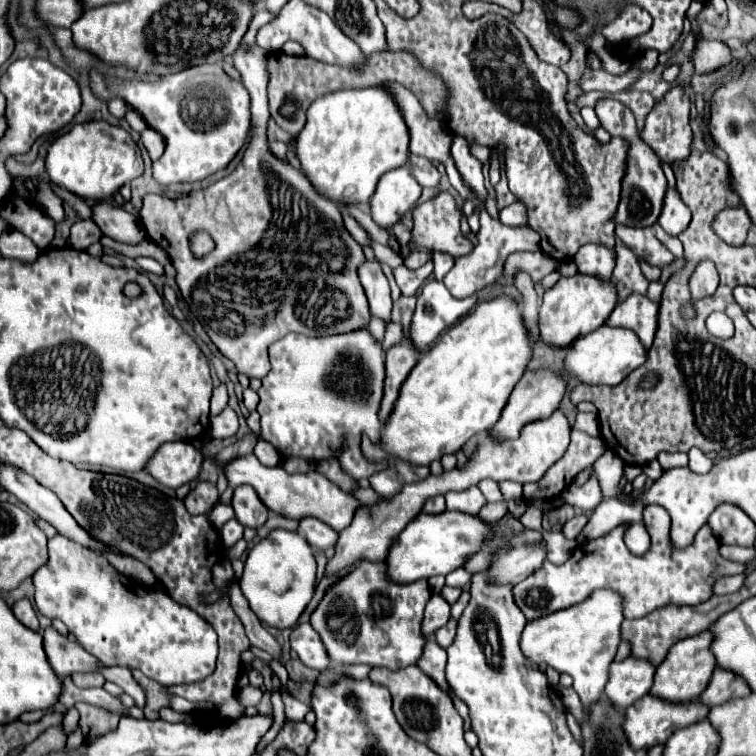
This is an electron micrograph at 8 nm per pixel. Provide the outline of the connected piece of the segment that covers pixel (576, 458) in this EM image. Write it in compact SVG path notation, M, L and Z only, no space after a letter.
M573 429L571 445L567 453L537 483L523 485L521 499L525 503L533 499L543 499L543 501L557 499L573 483L579 471L593 467L595 457L603 455L603 451L605 451L605 445L599 437L591 437L583 431Z

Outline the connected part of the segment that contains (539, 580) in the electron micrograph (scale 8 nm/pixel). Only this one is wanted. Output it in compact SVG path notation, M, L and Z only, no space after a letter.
M647 505L643 509L643 523L651 537L651 547L641 557L625 547L623 529L619 527L601 539L575 547L563 565L545 561L541 569L513 587L515 603L523 615L533 621L581 603L595 589L615 589L627 601L627 617L637 619L665 605L699 605L711 597L711 587L719 577L745 573L745 565L727 561L719 555L719 541L709 527L701 527L687 549L675 551L667 541L671 525L667 509L661 505Z

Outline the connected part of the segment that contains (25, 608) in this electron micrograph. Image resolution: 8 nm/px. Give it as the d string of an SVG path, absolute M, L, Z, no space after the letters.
M29 599L17 601L17 603L13 605L13 613L15 613L15 617L17 617L25 627L29 627L29 629L33 629L33 631L41 631L41 629L39 629L41 625L39 625L39 621L37 621L37 617L35 617L35 611L33 611Z

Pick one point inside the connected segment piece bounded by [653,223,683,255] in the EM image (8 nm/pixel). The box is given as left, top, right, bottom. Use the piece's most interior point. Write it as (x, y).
(673, 244)

